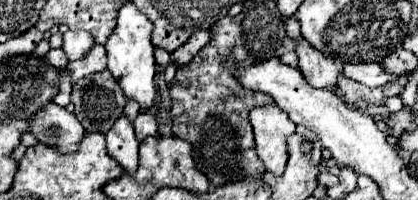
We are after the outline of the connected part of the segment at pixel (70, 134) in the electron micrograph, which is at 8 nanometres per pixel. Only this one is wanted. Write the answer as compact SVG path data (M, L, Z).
M49 103L43 111L37 111L31 121L31 133L45 145L55 147L59 153L67 155L79 149L85 129L73 113Z

